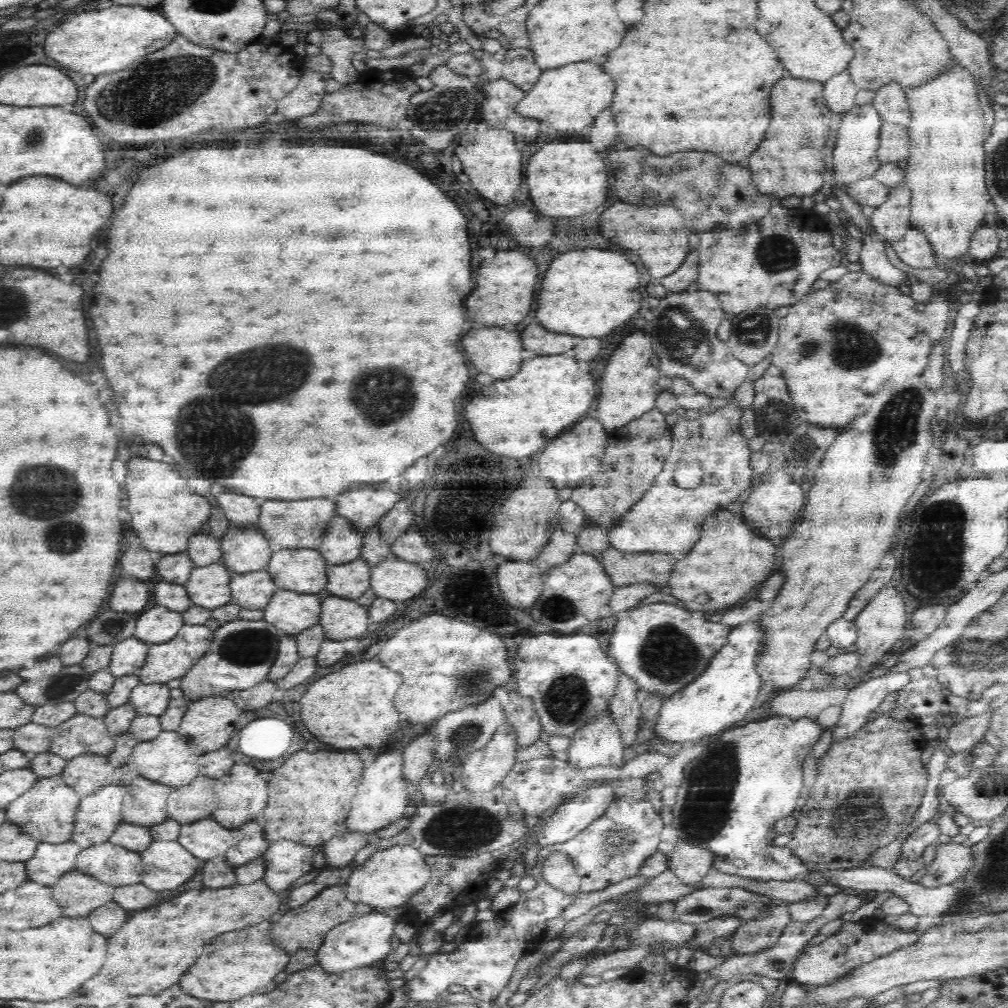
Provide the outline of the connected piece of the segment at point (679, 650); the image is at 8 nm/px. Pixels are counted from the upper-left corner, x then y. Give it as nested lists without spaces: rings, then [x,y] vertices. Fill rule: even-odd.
[[[666,600],[629,609],[619,616],[608,654],[639,682],[640,690],[647,688],[669,697],[704,671],[710,658],[724,646],[728,627],[713,619],[692,618],[690,613],[682,605]]]

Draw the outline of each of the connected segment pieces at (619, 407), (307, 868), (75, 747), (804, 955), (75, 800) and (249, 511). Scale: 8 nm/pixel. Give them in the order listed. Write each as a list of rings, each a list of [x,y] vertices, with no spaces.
[[[640,330],[624,336],[600,376],[602,386],[598,390],[598,404],[592,416],[598,419],[608,432],[639,418],[644,412],[648,412],[655,406],[656,397],[662,386],[658,384],[659,370],[654,368],[650,362],[656,354],[652,346],[652,338],[651,332],[646,334]]]
[[[286,838],[272,842],[266,850],[265,877],[268,884],[280,892],[297,879],[314,870],[314,855],[319,848],[296,843]]]
[[[76,713],[72,718],[52,728],[50,750],[66,759],[80,754],[110,754],[114,750],[115,737],[108,732],[104,717]]]
[[[870,916],[860,922],[844,922],[837,932],[818,945],[805,948],[795,961],[790,980],[811,988],[836,986],[836,982],[848,978],[862,965],[870,964],[881,956],[890,954],[899,948],[914,944],[920,934],[914,929],[901,930],[886,923],[882,918]]]
[[[61,774],[46,776],[46,778],[40,778],[32,788],[8,804],[5,809],[7,822],[18,825],[22,831],[39,842],[64,843],[71,840],[80,799],[81,796],[64,782]]]
[[[230,491],[218,494],[216,502],[224,510],[230,524],[239,527],[255,527],[260,512],[260,500]]]

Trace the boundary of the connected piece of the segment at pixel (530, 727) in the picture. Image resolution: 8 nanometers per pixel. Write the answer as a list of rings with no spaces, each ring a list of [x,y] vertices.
[[[510,691],[509,703],[504,710],[507,720],[514,725],[520,746],[538,740],[542,726],[531,696]]]

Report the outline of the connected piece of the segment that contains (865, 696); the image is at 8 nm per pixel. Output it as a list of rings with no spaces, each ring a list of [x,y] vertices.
[[[887,673],[854,687],[841,704],[836,724],[830,728],[833,742],[830,747],[854,736],[879,708],[884,696],[904,688],[910,680],[908,673]]]

